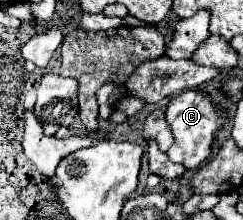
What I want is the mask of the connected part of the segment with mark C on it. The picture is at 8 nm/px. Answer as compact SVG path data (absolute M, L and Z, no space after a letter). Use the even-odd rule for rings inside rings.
M184 91L170 99L166 109L166 121L174 133L174 145L166 151L170 161L184 165L186 169L198 169L210 157L210 145L216 131L224 125L224 115L214 109L212 99L202 91Z

